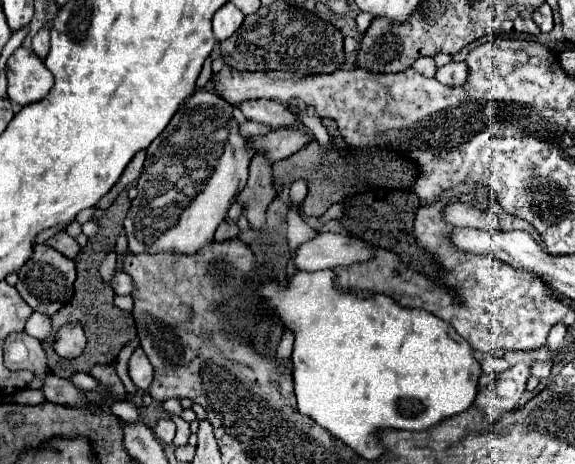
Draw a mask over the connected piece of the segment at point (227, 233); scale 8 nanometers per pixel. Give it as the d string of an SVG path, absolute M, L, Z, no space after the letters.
M223 221L215 231L214 239L218 242L233 238L238 235L239 228L237 225L230 225Z

